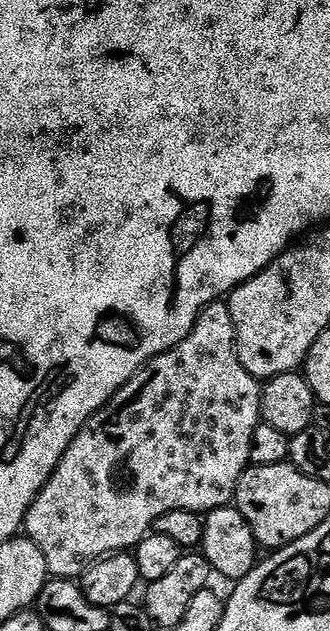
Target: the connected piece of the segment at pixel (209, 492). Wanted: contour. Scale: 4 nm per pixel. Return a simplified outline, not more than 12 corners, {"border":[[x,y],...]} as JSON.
{"border":[[205,307],[74,437],[23,530],[49,576],[229,506],[261,380]]}

